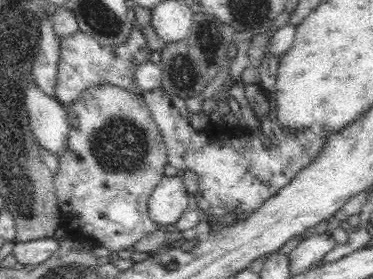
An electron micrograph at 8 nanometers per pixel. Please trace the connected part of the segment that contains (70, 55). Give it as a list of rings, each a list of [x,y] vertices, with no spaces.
[[[132,27],[126,41],[114,45],[99,44],[93,37],[80,31],[62,38],[55,85],[56,99],[60,104],[69,107],[74,101],[80,99],[85,89],[100,84],[120,86],[142,96],[145,92],[141,91],[135,82],[134,72],[138,65],[150,60],[151,52],[152,49],[149,48],[145,35],[136,27]]]

